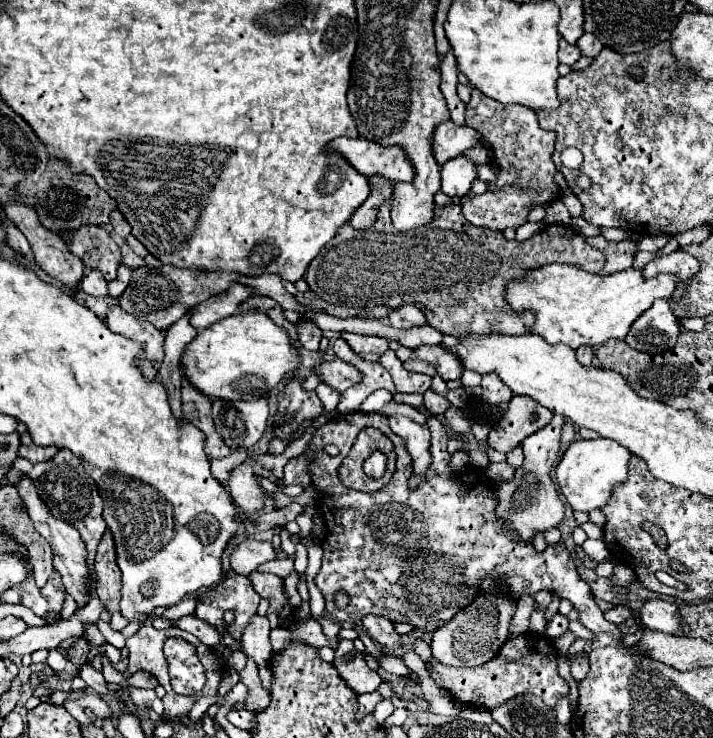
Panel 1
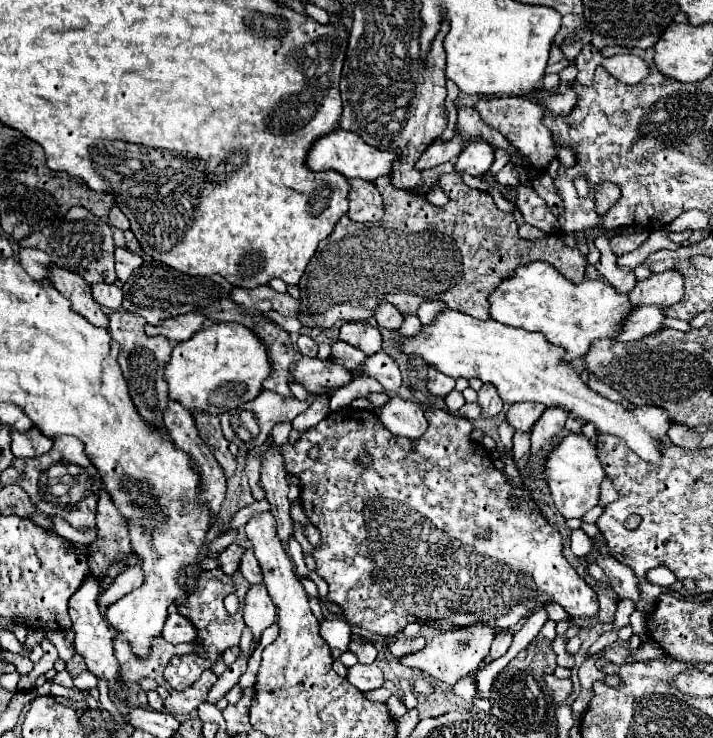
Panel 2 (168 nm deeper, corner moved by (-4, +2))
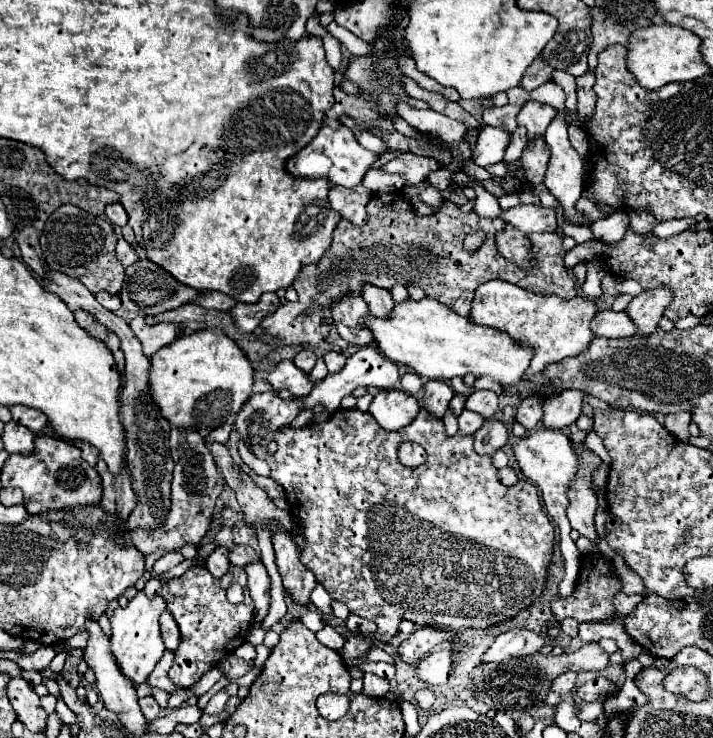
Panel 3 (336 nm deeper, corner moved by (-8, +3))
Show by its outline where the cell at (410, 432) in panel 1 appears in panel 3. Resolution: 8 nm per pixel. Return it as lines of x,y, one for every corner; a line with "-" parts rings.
380,390
370,404
370,414
388,432
408,426
418,410
420,404
416,398
404,390

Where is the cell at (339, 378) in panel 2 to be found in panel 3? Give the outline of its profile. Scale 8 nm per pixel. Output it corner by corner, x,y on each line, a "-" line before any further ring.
284,360
284,362
276,364
268,372
266,382
272,386
274,392
290,390
292,396
306,396
312,390
308,374
302,374
302,370
298,370
294,366
294,362
290,362
290,360

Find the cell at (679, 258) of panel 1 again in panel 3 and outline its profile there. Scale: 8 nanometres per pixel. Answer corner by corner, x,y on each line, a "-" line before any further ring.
664,286
636,296
626,308
628,318
634,322
634,336
648,336
658,328
658,320
664,314
664,308
670,304
670,290

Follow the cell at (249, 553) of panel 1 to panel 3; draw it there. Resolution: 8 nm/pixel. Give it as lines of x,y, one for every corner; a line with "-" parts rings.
216,548
208,558
206,558
206,570
214,576
214,578
222,578
228,570
230,562
228,562
228,548

